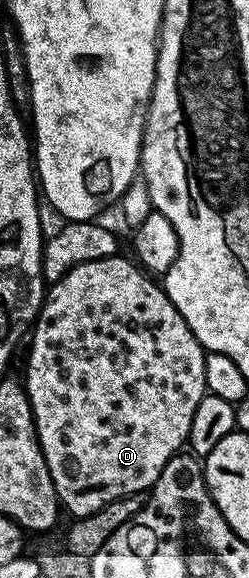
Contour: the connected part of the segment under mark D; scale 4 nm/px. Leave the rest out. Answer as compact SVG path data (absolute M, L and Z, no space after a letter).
M122 254L109 256L107 259L89 260L87 263L77 264L67 275L61 277L55 283L50 284L49 290L46 292L43 305L39 309L39 316L35 318L33 330L29 335L29 343L31 339L31 352L27 355L27 379L25 378L25 386L27 388L27 396L31 402L31 412L35 418L35 433L39 437L39 447L43 451L45 457L45 465L49 469L49 477L55 486L55 492L59 495L60 504L64 508L67 507L72 511L72 516L88 515L97 509L101 509L105 505L109 505L113 501L117 501L126 495L138 495L140 493L150 492L155 486L157 477L161 477L161 469L165 469L167 462L174 455L180 454L181 448L187 443L187 434L189 433L189 425L193 425L193 413L197 413L197 405L201 405L204 395L207 394L207 386L205 385L205 354L202 345L197 341L197 337L193 337L193 333L189 329L189 325L185 325L185 317L181 317L181 313L177 313L177 309L173 305L173 301L169 301L169 297L163 292L162 286L150 274L144 273L130 258L122 259Z

